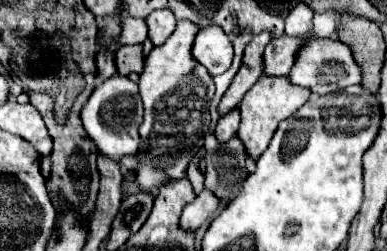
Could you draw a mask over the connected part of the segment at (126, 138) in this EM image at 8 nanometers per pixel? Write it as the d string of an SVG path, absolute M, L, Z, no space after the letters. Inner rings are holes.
M113 76L111 80L99 84L93 94L89 96L87 104L81 110L83 126L89 138L99 148L99 154L109 160L121 160L125 156L135 156L139 152L141 136L139 126L143 120L143 104L137 92L137 84L131 82L127 76Z

